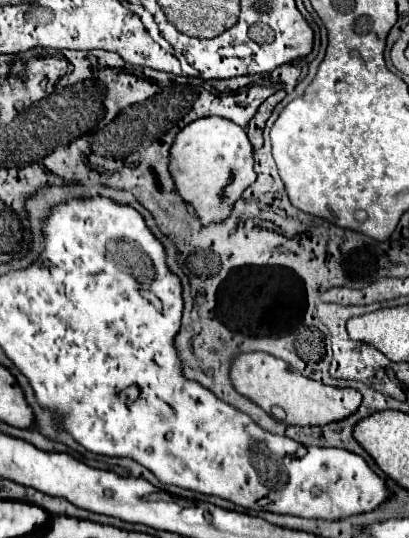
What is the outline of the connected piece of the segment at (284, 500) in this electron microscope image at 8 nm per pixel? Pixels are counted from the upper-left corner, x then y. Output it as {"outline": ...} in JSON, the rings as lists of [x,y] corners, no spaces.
{"outline":[[[96,197],[96,199],[72,199],[64,205],[52,207],[50,217],[44,223],[44,235],[46,235],[46,251],[40,255],[40,259],[34,263],[38,267],[38,287],[42,287],[42,295],[46,291],[54,291],[54,303],[46,299],[46,307],[42,307],[42,295],[38,295],[38,319],[34,315],[26,315],[26,327],[22,331],[38,331],[38,343],[34,343],[34,355],[42,359],[42,363],[50,363],[50,347],[42,347],[42,343],[50,343],[50,335],[54,335],[54,347],[58,351],[66,351],[66,363],[58,363],[58,367],[66,367],[66,391],[38,391],[38,379],[28,379],[30,385],[34,387],[36,399],[42,407],[52,409],[58,417],[56,421],[88,451],[98,453],[98,455],[108,455],[108,457],[130,457],[150,469],[160,483],[164,485],[176,485],[182,489],[190,489],[202,495],[214,495],[228,499],[244,509],[270,509],[272,513],[282,513],[282,515],[296,515],[304,519],[326,519],[326,521],[338,521],[350,515],[358,513],[368,513],[378,509],[382,503],[388,501],[390,491],[384,483],[382,477],[378,477],[362,457],[350,451],[342,451],[340,448],[328,447],[306,447],[306,453],[296,453],[300,449],[300,443],[296,443],[290,437],[280,437],[264,431],[258,427],[246,413],[226,405],[220,399],[214,399],[214,393],[208,389],[200,387],[196,381],[188,381],[182,375],[182,363],[178,359],[178,353],[174,349],[174,335],[180,329],[180,319],[182,319],[184,302],[182,298],[182,285],[176,275],[170,273],[164,261],[164,245],[152,235],[152,231],[146,227],[144,219],[140,213],[136,213],[128,205],[118,205],[106,197]]]}

